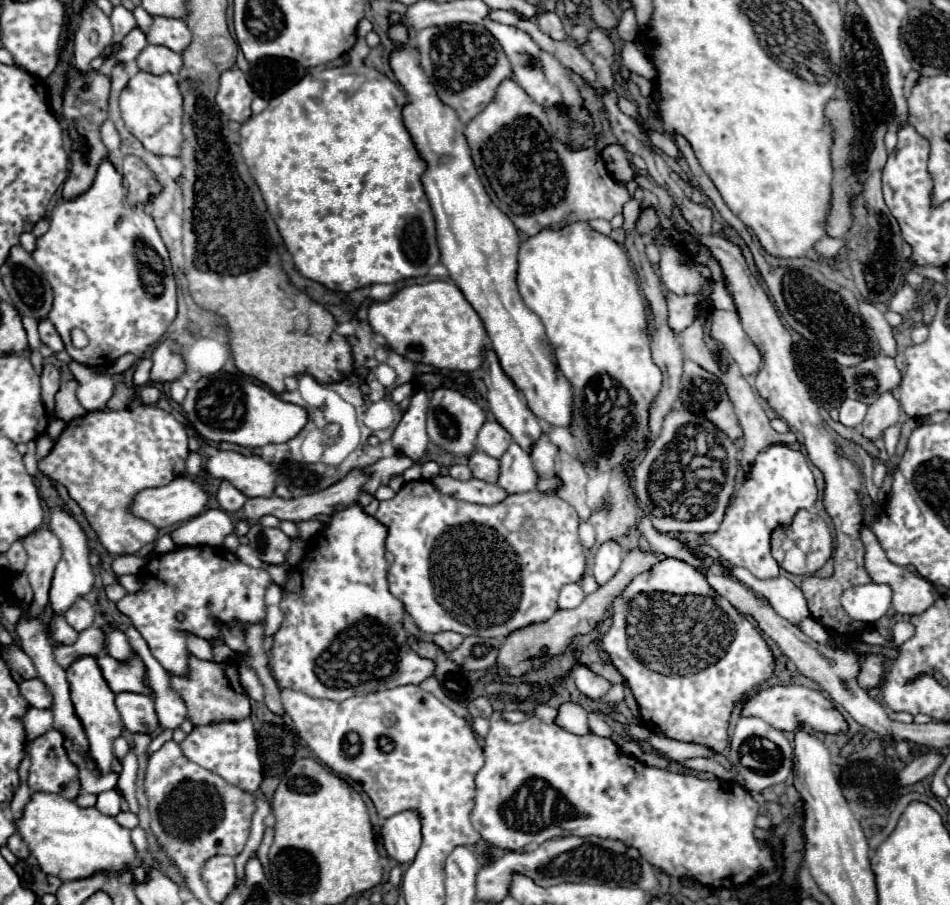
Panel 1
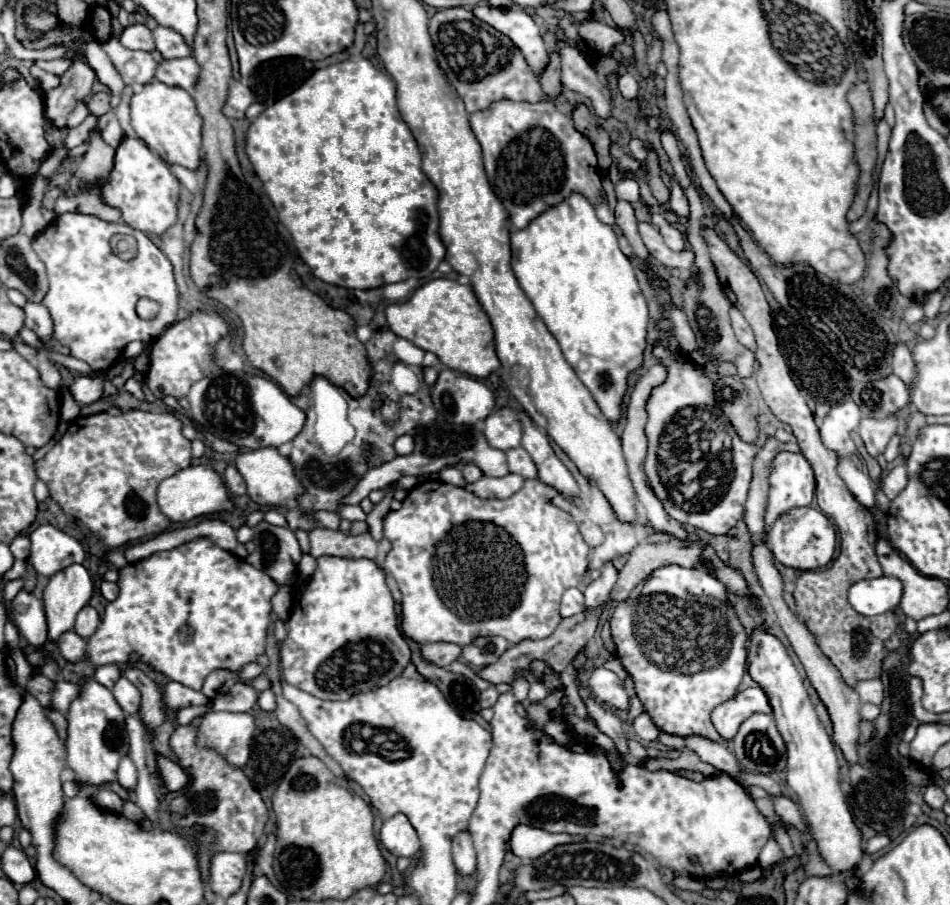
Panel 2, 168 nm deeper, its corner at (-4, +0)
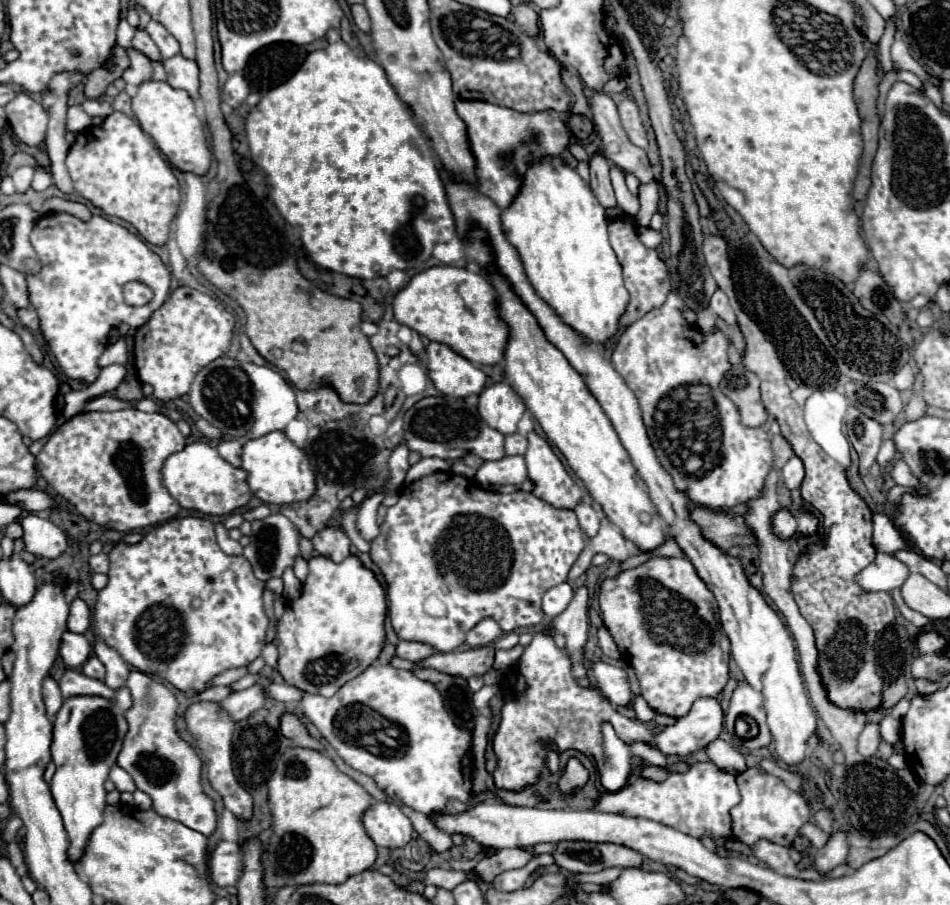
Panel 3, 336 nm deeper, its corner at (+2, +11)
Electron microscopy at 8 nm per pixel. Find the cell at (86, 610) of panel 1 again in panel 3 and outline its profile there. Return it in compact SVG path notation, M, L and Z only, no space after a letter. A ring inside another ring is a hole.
M74 598L70 604L70 616L68 616L68 630L84 634L90 626L90 608L82 598Z

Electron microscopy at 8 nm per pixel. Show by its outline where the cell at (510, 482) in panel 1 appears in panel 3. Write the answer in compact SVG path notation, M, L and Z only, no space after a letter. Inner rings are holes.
M518 432L506 436L506 454L508 456L516 456L516 454L524 456L526 454L526 438Z

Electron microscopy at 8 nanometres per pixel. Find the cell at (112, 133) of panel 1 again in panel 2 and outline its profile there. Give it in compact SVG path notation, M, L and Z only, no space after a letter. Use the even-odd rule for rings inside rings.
M112 119L112 121L106 125L106 129L102 131L102 139L104 139L110 147L114 147L114 149L120 145L122 137L124 137L124 133L122 133L120 123L118 123L116 119Z

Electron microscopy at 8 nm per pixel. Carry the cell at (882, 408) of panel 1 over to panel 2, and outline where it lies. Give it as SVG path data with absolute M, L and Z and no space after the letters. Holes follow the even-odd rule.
M894 415L886 419L862 419L858 433L866 445L866 451L872 457L878 457L884 453L890 437L896 433L896 427L898 419Z

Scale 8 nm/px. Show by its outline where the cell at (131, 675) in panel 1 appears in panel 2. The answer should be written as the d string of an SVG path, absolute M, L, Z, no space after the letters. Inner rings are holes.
M116 665L96 667L96 673L94 673L94 681L98 681L100 685L104 685L106 689L112 689L114 683L118 681L118 677L120 677L120 669Z

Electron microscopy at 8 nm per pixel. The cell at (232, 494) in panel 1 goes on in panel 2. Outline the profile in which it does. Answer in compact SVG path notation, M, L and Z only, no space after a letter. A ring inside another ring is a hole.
M228 465L226 471L224 471L224 481L230 489L232 495L244 495L246 493L246 485L244 485L244 479L240 475L240 471L234 467L234 465Z

